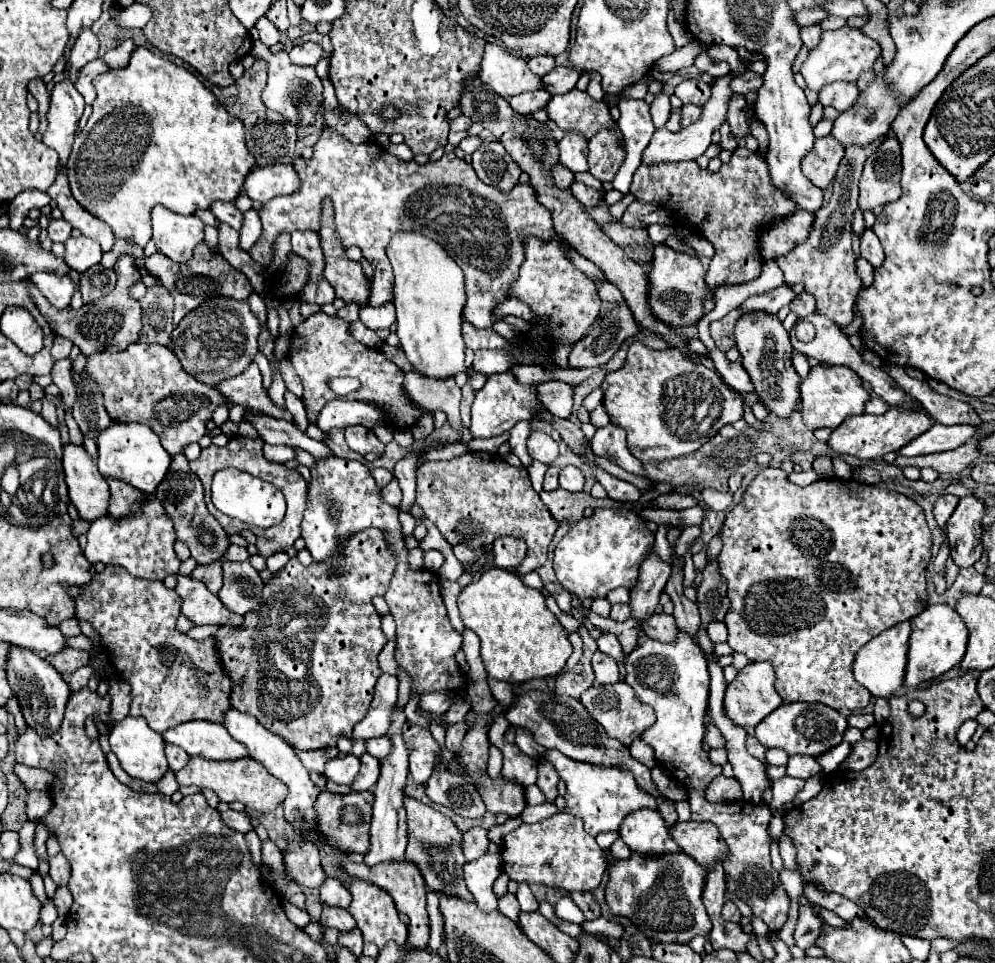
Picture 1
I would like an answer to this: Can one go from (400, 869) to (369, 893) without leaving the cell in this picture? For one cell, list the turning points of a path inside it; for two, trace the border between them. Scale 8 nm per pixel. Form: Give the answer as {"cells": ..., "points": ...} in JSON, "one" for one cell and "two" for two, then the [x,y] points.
{"cells":"two","points":[[353,877],[367,880],[385,890],[394,899],[396,908],[400,912]]}

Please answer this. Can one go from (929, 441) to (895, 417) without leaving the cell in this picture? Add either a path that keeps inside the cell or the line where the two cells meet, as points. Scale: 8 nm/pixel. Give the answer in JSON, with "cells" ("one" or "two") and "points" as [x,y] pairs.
{"cells":"two","points":[[897,452],[902,446],[916,438],[916,436],[927,432],[935,422]]}

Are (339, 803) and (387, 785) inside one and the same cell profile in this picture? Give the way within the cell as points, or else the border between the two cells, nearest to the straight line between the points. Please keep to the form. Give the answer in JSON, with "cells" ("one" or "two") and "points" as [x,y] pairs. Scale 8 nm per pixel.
{"cells":"two","points":[[361,857],[364,854],[367,854],[371,848],[370,828],[373,816],[373,799],[375,799],[375,794],[371,791],[371,789]]}

